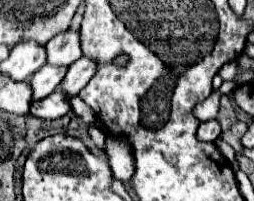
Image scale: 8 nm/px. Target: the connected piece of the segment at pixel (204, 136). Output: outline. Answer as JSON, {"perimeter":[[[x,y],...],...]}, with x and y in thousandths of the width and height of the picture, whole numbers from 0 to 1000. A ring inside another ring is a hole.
{"perimeter":[[[815,602],[815,612],[791,612],[783,642],[776,642],[776,682],[807,711],[839,711],[854,682],[870,672],[870,632],[854,602]]]}

